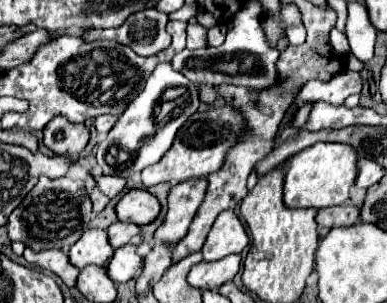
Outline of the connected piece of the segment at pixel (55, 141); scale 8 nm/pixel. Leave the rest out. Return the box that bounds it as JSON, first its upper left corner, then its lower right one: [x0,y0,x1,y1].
[43,115,89,157]

